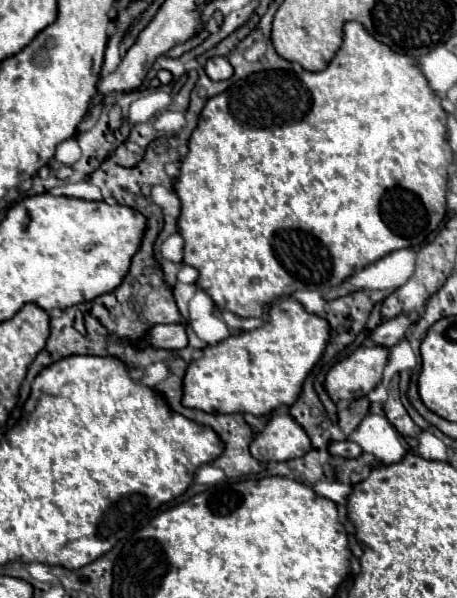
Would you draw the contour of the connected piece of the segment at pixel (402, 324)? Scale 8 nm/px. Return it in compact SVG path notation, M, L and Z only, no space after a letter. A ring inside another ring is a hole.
M399 314L399 316L395 316L395 318L391 318L391 320L385 320L383 324L379 324L379 326L373 330L371 340L375 340L375 344L379 344L379 346L391 348L391 346L395 346L399 340L405 338L405 334L407 334L407 330L411 328L411 324L413 324L411 316Z

